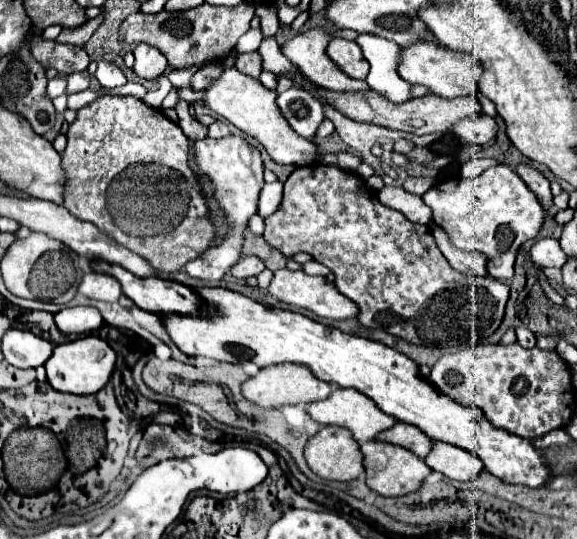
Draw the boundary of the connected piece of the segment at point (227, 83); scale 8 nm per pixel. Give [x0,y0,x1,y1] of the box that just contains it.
[203,67,317,165]

